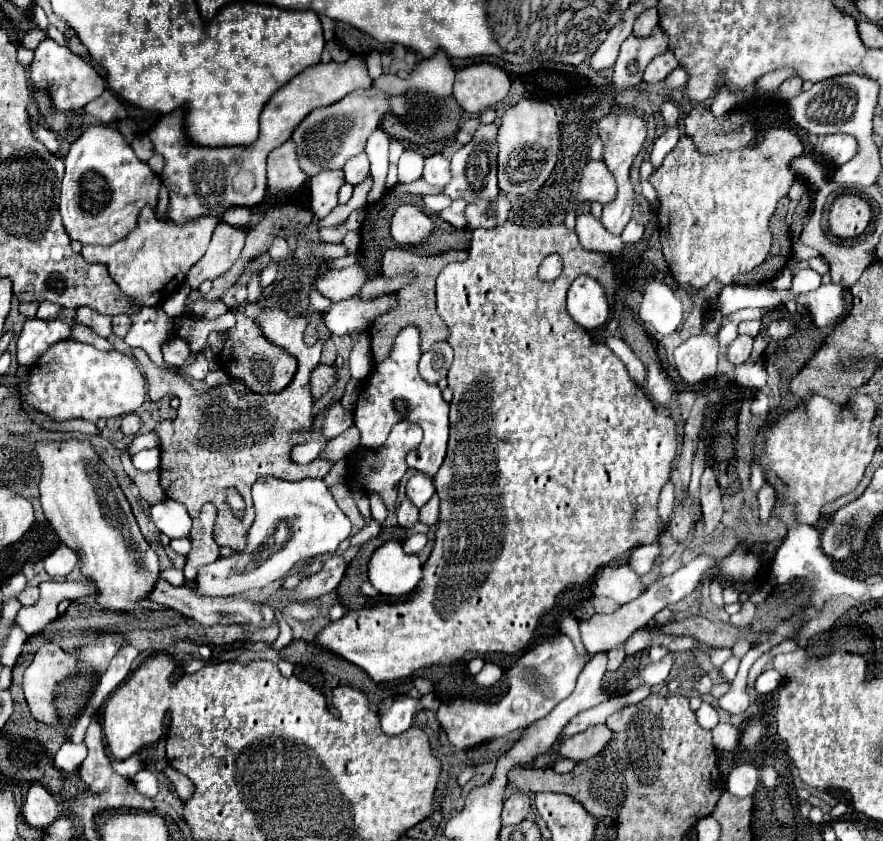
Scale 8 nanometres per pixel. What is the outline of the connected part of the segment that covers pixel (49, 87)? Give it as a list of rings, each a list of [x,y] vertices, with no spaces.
[[[43,42],[35,48],[35,58],[31,62],[31,80],[35,88],[47,90],[57,110],[75,110],[85,106],[87,102],[99,98],[107,88],[105,78],[81,56],[73,54],[67,46],[57,42]]]

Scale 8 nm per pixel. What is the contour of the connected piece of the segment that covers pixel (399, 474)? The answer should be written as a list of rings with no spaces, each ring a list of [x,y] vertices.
[[[409,422],[395,424],[393,430],[391,430],[391,434],[389,434],[389,440],[387,440],[387,444],[383,448],[377,448],[377,452],[369,450],[363,460],[349,464],[349,478],[351,478],[353,486],[361,488],[361,482],[363,482],[363,486],[367,486],[369,490],[375,490],[383,498],[385,506],[389,510],[393,510],[395,504],[397,504],[395,486],[403,478],[403,474],[407,470],[405,456],[407,456],[409,450],[413,450],[421,442],[421,438],[423,438],[423,430],[417,424],[409,424]]]

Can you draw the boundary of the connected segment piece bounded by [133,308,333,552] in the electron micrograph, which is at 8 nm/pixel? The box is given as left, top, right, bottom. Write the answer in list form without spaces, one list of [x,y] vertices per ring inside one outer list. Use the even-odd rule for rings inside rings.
[[[261,308],[257,312],[257,326],[261,328],[261,332],[265,332],[267,340],[279,348],[283,348],[285,352],[289,352],[295,360],[297,360],[297,372],[291,380],[291,384],[277,392],[277,394],[241,394],[235,392],[233,386],[229,382],[219,384],[209,388],[205,394],[199,394],[187,380],[183,380],[183,376],[173,374],[173,372],[163,372],[159,370],[159,366],[155,366],[149,356],[145,354],[145,350],[135,348],[133,356],[139,360],[139,364],[143,366],[143,370],[147,379],[149,388],[149,397],[154,399],[156,395],[165,396],[167,394],[179,396],[181,404],[177,408],[177,416],[173,420],[161,420],[155,426],[155,436],[159,438],[159,452],[161,452],[161,464],[159,464],[159,480],[161,480],[161,488],[165,492],[167,498],[177,500],[181,504],[185,504],[189,516],[197,518],[201,512],[201,506],[205,502],[213,502],[217,506],[217,522],[215,522],[215,542],[219,546],[231,548],[233,552],[245,550],[247,546],[247,534],[249,528],[253,524],[253,502],[251,502],[251,484],[265,474],[271,474],[275,478],[283,478],[283,480],[303,480],[303,478],[325,478],[333,466],[331,460],[325,458],[315,458],[309,464],[295,464],[291,460],[291,438],[299,436],[301,432],[307,432],[311,428],[311,418],[313,418],[313,398],[311,398],[311,390],[309,390],[309,372],[319,364],[319,356],[321,356],[321,348],[315,346],[307,346],[303,342],[303,332],[305,332],[305,324],[307,318],[297,316],[297,318],[289,318],[285,312],[281,312],[279,308]],[[227,488],[235,488],[243,500],[245,500],[245,512],[243,516],[235,516],[233,510],[227,504]]]

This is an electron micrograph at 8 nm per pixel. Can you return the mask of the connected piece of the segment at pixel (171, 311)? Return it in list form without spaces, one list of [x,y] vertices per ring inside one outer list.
[[[183,286],[179,292],[175,292],[171,298],[167,298],[165,300],[165,304],[163,304],[163,310],[173,318],[173,316],[179,316],[179,314],[183,314],[183,306],[185,306],[185,298],[187,298],[187,294],[189,294],[191,290],[187,288],[187,286]]]

